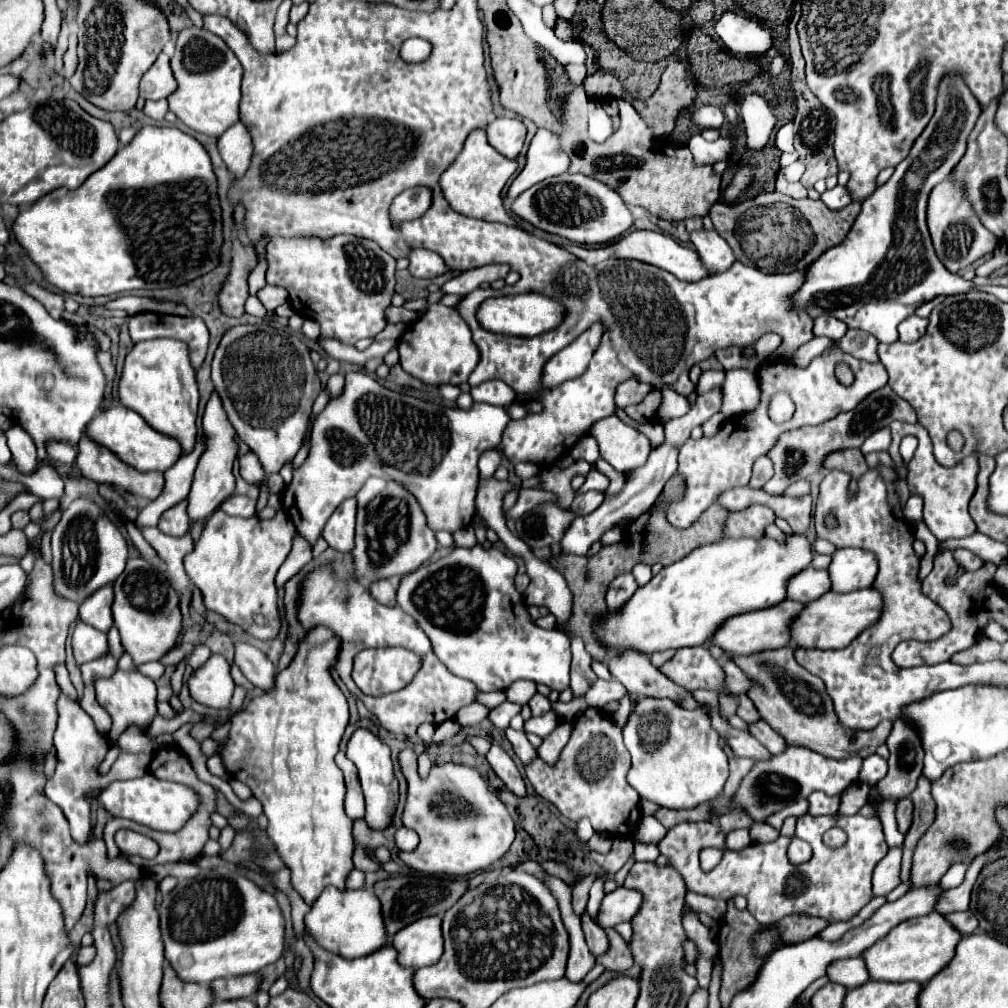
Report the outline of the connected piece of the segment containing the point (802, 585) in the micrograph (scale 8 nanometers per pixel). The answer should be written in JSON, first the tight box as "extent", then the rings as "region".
{"extent":[787,567,831,603],"region":[[[807,567],[805,571],[797,573],[789,585],[787,585],[787,597],[795,599],[799,603],[811,603],[819,599],[823,593],[831,589],[831,579],[829,573],[823,569],[813,569]]]}

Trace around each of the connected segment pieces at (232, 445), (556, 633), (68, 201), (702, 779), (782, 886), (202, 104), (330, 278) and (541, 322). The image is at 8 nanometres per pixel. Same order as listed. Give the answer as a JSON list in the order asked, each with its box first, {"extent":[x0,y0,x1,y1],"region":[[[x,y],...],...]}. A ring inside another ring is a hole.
[{"extent":[187,391,237,521],"region":[[[217,391],[211,393],[207,407],[205,407],[205,415],[203,415],[203,439],[205,439],[205,451],[199,457],[199,465],[195,471],[195,479],[187,497],[188,506],[187,513],[191,521],[199,521],[199,519],[207,519],[217,507],[222,503],[223,499],[231,496],[235,491],[235,477],[233,477],[233,461],[237,457],[237,441],[235,441],[235,429],[231,427],[227,413],[223,411],[223,403],[217,395]]]},{"extent":[397,545,569,691],"region":[[[481,545],[471,549],[455,547],[451,555],[427,567],[419,567],[411,575],[403,577],[397,591],[397,603],[405,613],[417,619],[419,627],[429,637],[433,653],[439,657],[439,661],[445,663],[447,669],[457,677],[475,683],[479,691],[505,691],[517,679],[545,683],[555,691],[563,691],[569,687],[569,639],[561,629],[539,629],[531,621],[523,595],[513,587],[517,570],[515,559],[499,549],[483,549]]]},{"extent":[13,125,223,297],"region":[[[145,125],[129,145],[121,147],[117,155],[97,173],[93,173],[79,189],[69,191],[69,189],[57,189],[51,191],[49,195],[41,197],[37,203],[31,207],[23,209],[19,217],[13,223],[13,233],[17,241],[27,249],[27,255],[41,267],[41,271],[47,275],[47,279],[59,287],[65,293],[71,295],[81,295],[81,297],[97,297],[97,295],[117,295],[123,291],[131,289],[167,289],[167,287],[177,287],[185,285],[193,279],[199,279],[213,271],[219,261],[221,261],[221,247],[223,247],[223,221],[221,221],[221,203],[217,195],[217,175],[211,165],[211,157],[205,151],[205,147],[195,139],[189,137],[187,133],[179,131],[177,127],[153,127]]]},{"extent":[623,699,729,809],"region":[[[639,699],[637,707],[631,711],[631,717],[623,729],[625,747],[631,753],[631,769],[627,775],[627,783],[639,793],[641,799],[647,799],[665,809],[691,809],[705,801],[715,799],[727,781],[729,767],[727,755],[719,747],[719,735],[711,729],[707,709],[687,711],[681,709],[671,699]]]},{"extent":[659,813,889,923],"region":[[[859,813],[851,817],[803,815],[797,819],[795,835],[813,847],[813,857],[805,865],[789,863],[789,837],[779,837],[773,843],[749,845],[741,851],[729,851],[725,849],[725,833],[719,829],[717,823],[711,821],[679,823],[677,827],[669,829],[667,835],[659,841],[659,849],[669,857],[669,863],[685,877],[687,887],[691,891],[723,901],[735,895],[743,895],[749,901],[749,913],[759,923],[777,923],[791,913],[809,913],[837,921],[849,921],[851,917],[855,917],[861,911],[861,907],[865,907],[871,901],[873,867],[887,855],[889,849],[879,819],[863,817]],[[831,827],[843,829],[849,837],[841,849],[829,849],[823,845],[821,837]],[[705,847],[715,847],[723,851],[721,863],[709,873],[705,873],[699,865],[699,853]]]},{"extent":[169,27,243,137],"region":[[[197,27],[183,29],[177,39],[177,49],[171,59],[171,69],[179,87],[169,97],[169,109],[189,129],[219,137],[239,121],[243,67],[235,59],[235,53],[231,53],[231,49],[217,35]]]},{"extent":[267,235,395,345],"region":[[[335,235],[331,239],[271,237],[267,245],[267,261],[267,283],[287,289],[291,307],[299,315],[315,319],[321,325],[323,337],[337,337],[343,343],[353,345],[355,341],[375,337],[385,329],[385,309],[391,307],[391,299],[395,295],[395,259],[375,241],[353,235]]]},{"extent":[477,292,565,337],"region":[[[531,292],[487,299],[479,307],[477,319],[483,327],[487,327],[487,331],[515,335],[515,337],[517,335],[519,337],[535,337],[535,335],[541,335],[545,331],[555,329],[563,321],[563,311],[565,309],[559,303],[555,303],[553,299],[549,299],[549,297],[545,297],[540,293]]]}]

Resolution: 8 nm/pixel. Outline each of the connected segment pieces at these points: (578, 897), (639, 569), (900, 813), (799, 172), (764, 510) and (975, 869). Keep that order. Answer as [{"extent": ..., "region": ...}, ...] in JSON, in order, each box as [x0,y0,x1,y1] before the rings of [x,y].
[{"extent":[572,874,595,914],"region":[[[589,874],[581,882],[572,887],[572,906],[575,913],[582,914],[586,910],[589,890],[595,878],[593,874]]]},{"extent":[631,563,653,587],"region":[[[639,563],[639,565],[635,565],[631,573],[635,575],[635,579],[637,579],[637,584],[640,587],[643,587],[643,585],[647,585],[647,583],[651,581],[651,577],[653,577],[653,575],[651,575],[651,569],[649,569],[647,565],[641,565],[641,563]]]},{"extent":[897,797,913,835],"region":[[[909,797],[901,799],[901,801],[897,803],[897,827],[899,827],[899,831],[901,831],[903,835],[905,835],[907,829],[911,827],[911,813],[913,813],[913,803],[911,803],[911,799],[909,799]]]},{"extent":[780,162,805,181],"region":[[[796,162],[785,168],[781,168],[780,172],[783,173],[783,175],[789,175],[789,181],[798,181],[805,172],[805,165],[802,162],[799,164]]]},{"extent":[725,505,775,537],"region":[[[751,505],[729,515],[725,537],[763,537],[763,527],[775,521],[775,513],[763,505]]]},{"extent":[939,851,991,913],"region":[[[987,851],[977,856],[977,859],[971,863],[967,875],[965,875],[965,881],[963,885],[955,887],[955,889],[947,889],[941,897],[939,897],[939,907],[941,907],[941,913],[953,913],[953,911],[967,911],[969,909],[969,893],[971,893],[971,887],[981,871],[981,867],[985,864],[991,851]]]}]

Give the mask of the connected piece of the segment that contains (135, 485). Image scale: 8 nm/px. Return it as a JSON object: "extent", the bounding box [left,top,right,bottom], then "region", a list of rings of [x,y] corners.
{"extent":[75,431,163,499],"region":[[[83,431],[83,439],[79,439],[79,443],[75,445],[75,451],[77,451],[75,465],[81,469],[81,473],[87,479],[91,479],[95,483],[119,485],[125,491],[129,491],[129,493],[133,493],[137,497],[145,497],[145,499],[155,499],[163,491],[163,473],[141,473],[141,471],[135,471],[133,467],[129,467],[121,459],[117,459],[107,447],[99,445],[99,443],[93,443],[91,437],[85,431]]]}

